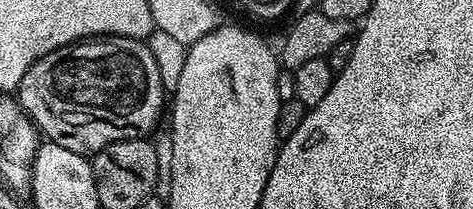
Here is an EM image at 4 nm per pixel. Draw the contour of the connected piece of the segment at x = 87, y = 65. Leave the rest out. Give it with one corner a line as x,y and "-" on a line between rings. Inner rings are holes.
109,35
107,37
89,37
79,43
70,43
67,47
60,47
57,51
46,53
26,74
19,76
20,95
18,102
23,108
25,115
31,119
39,134
47,142
62,145
62,149
70,149
74,153
85,157
91,156
97,151
101,151
106,145
114,141
126,141
127,139
138,139
148,137
157,130
156,122
160,119
160,110
166,107
166,88
159,76
158,67
155,64
154,57
150,53
147,42
138,39
127,39
121,35

